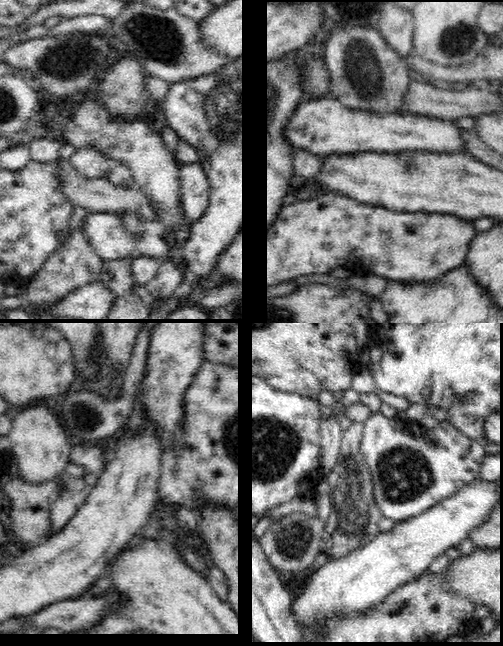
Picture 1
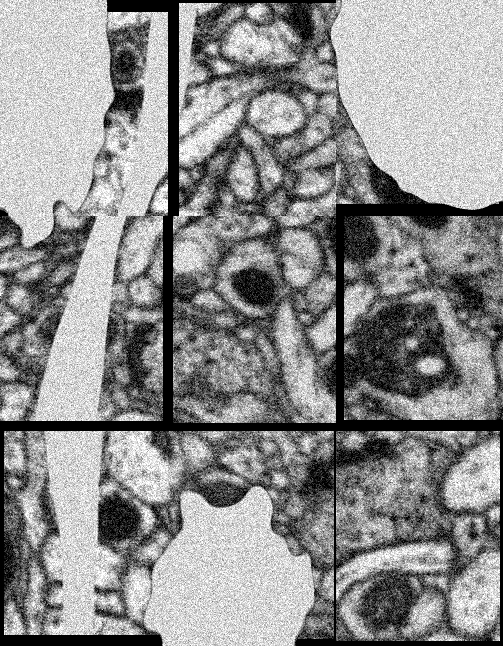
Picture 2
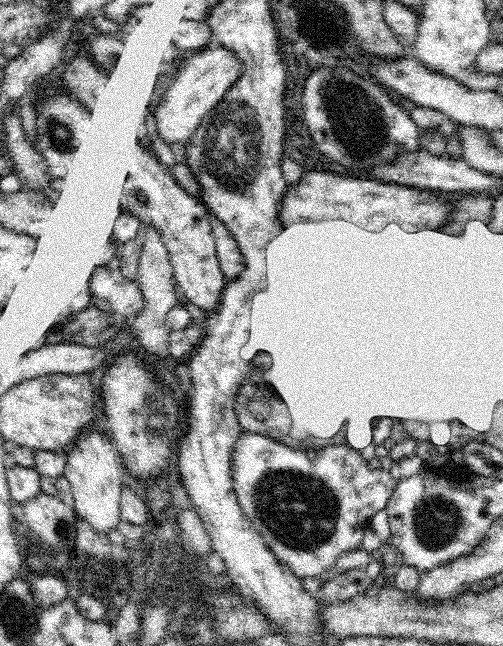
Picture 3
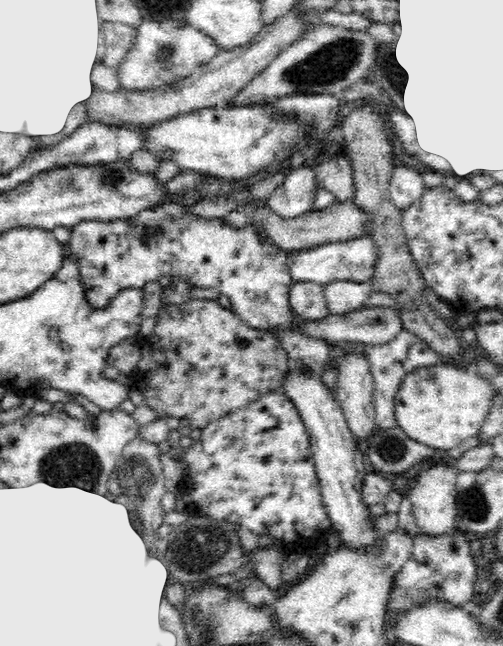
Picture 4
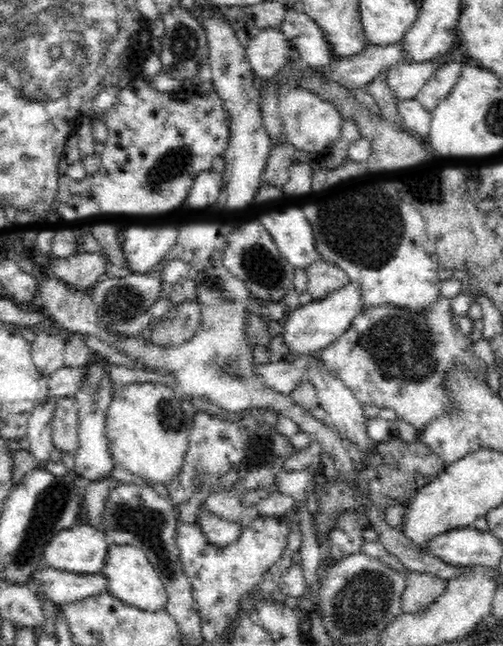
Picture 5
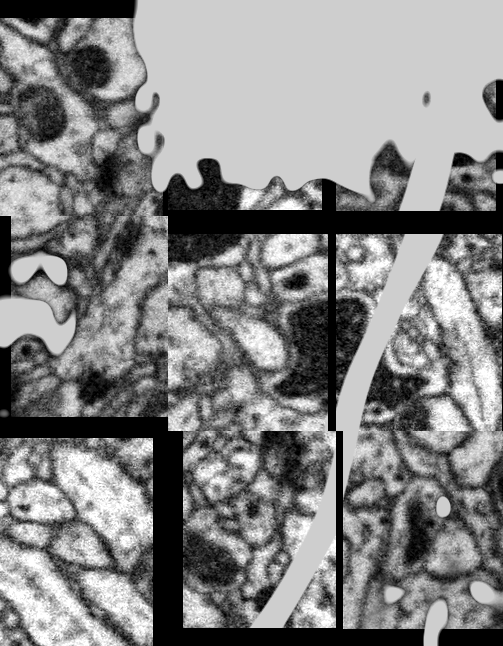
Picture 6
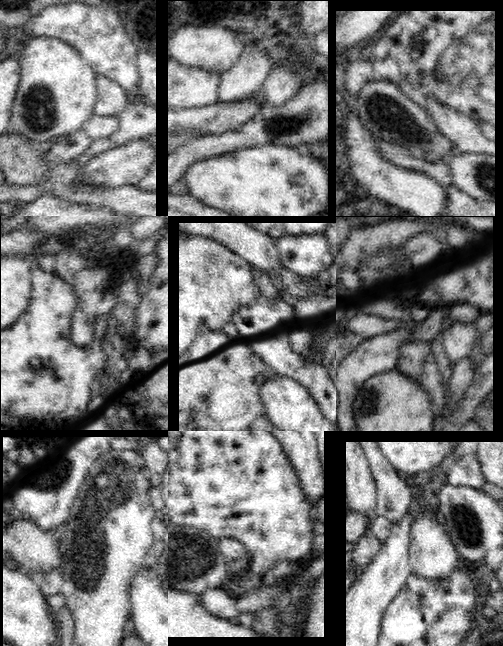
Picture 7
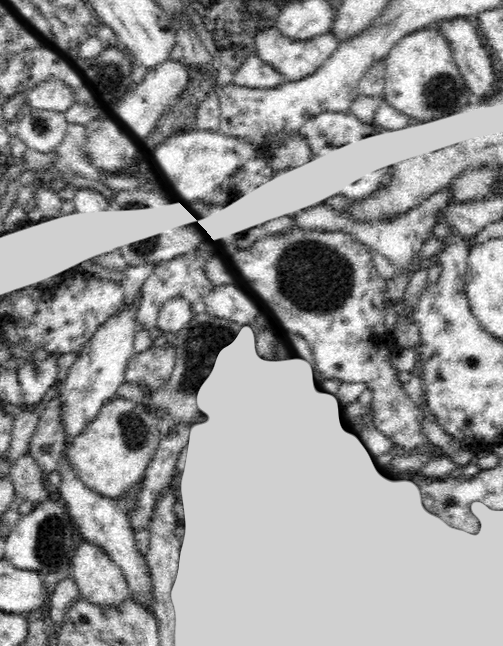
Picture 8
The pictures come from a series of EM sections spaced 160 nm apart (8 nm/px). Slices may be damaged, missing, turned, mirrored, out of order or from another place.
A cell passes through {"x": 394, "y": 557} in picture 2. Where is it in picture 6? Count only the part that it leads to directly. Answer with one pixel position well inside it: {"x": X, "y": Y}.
{"x": 39, "y": 501}

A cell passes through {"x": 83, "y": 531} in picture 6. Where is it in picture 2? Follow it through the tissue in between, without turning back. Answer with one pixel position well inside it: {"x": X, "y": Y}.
{"x": 427, "y": 613}

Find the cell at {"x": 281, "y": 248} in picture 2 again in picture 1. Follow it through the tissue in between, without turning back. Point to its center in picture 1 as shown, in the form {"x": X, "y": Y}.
{"x": 109, "y": 235}

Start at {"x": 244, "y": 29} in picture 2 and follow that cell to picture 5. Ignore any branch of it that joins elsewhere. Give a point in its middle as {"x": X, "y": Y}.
{"x": 269, "y": 50}

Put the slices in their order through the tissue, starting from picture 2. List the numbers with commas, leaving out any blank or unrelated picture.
2, 5, 6, 8, 7, 4, 1, 3

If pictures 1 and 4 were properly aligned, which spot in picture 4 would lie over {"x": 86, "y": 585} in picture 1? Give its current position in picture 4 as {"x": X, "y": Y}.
{"x": 385, "y": 617}

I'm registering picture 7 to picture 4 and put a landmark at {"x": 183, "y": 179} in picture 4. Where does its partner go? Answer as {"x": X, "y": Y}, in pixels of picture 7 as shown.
{"x": 175, "y": 209}

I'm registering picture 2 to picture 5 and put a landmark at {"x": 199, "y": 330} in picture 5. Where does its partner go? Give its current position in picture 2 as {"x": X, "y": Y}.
{"x": 183, "y": 353}

